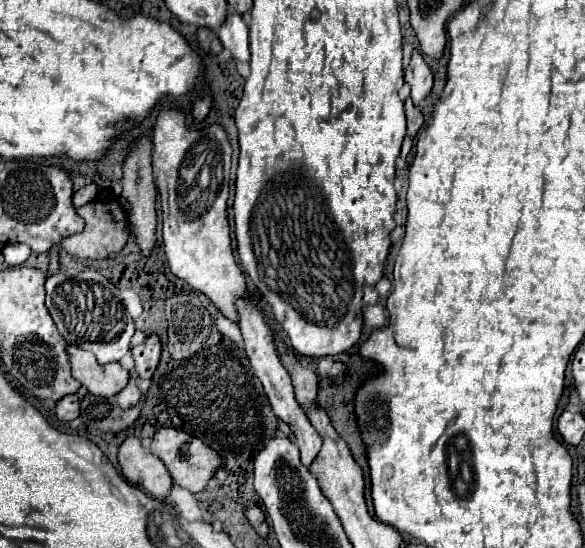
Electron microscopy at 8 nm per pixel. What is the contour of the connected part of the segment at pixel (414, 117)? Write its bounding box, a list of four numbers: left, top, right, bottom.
[400,99,424,161]

